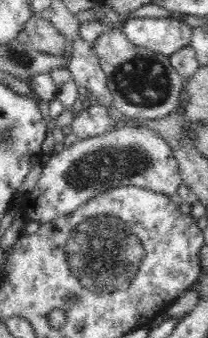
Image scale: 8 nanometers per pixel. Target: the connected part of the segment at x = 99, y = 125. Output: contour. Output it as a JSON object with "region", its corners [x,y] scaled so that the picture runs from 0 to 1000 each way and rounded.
{"region":[[[452,305],[428,320],[399,317],[337,370],[380,411],[447,408],[505,396],[543,373],[543,355],[514,317]]]}

